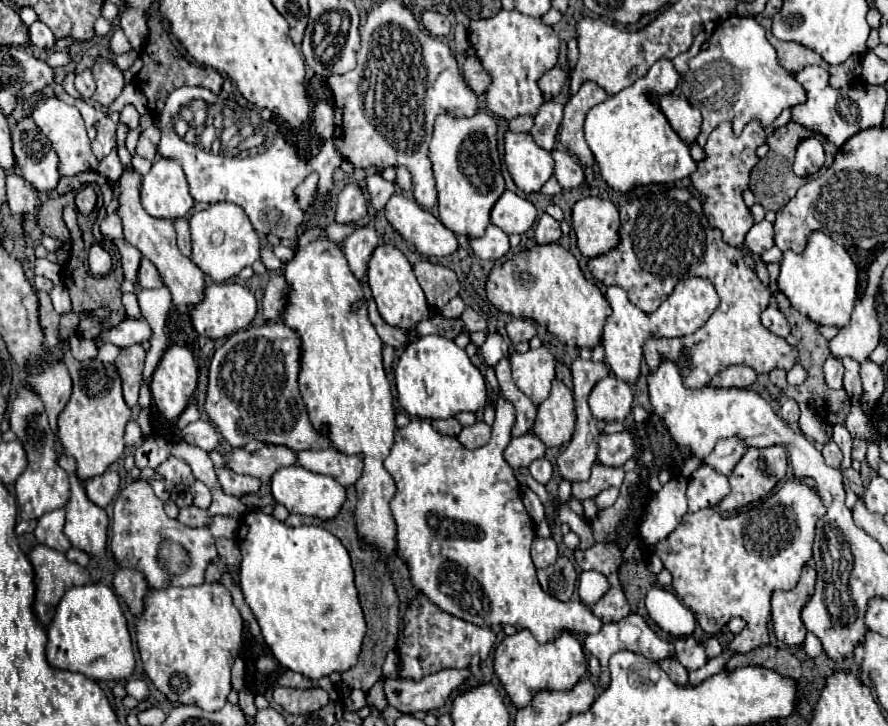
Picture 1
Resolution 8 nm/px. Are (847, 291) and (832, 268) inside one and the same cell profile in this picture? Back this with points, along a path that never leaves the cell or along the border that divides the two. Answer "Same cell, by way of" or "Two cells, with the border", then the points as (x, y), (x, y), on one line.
Same cell, by way of (837, 280)

